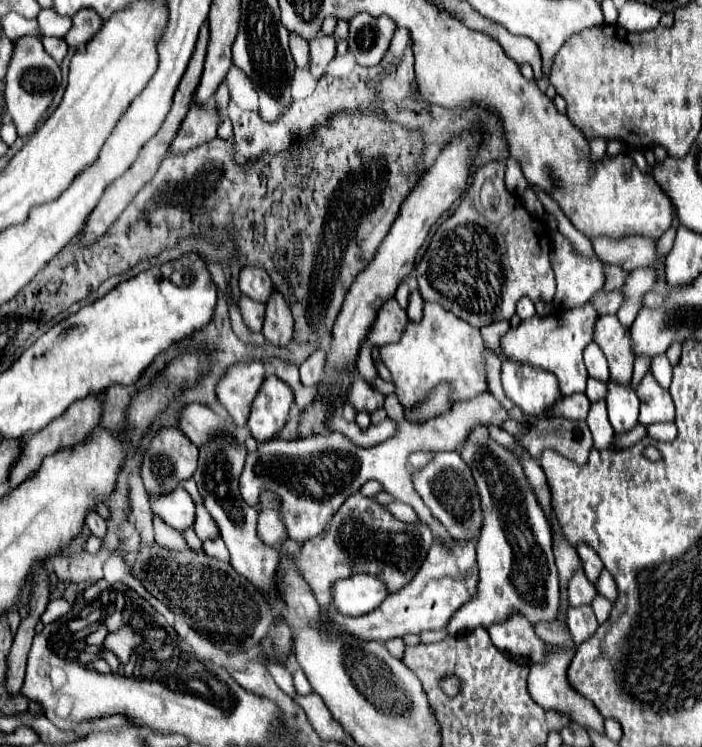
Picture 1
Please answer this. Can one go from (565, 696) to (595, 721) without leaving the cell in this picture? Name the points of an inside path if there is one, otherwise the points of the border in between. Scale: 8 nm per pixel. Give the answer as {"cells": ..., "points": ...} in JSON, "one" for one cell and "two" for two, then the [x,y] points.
{"cells":"one","points":[[578,708]]}

